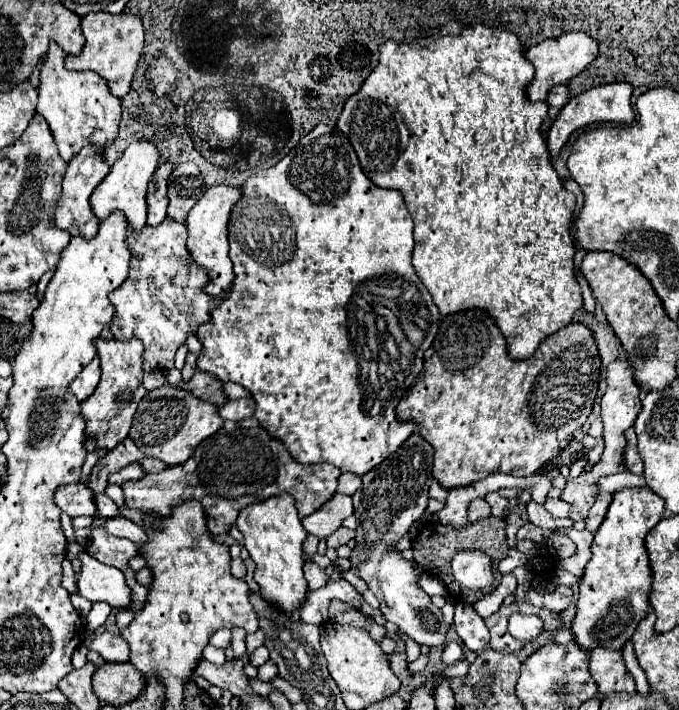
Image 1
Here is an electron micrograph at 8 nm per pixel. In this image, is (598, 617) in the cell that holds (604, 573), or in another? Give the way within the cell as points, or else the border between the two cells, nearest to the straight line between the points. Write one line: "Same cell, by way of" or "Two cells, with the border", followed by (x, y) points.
Same cell, by way of (606, 596)

